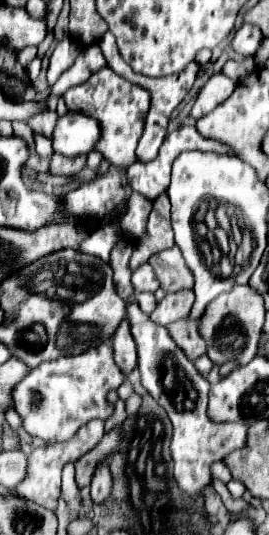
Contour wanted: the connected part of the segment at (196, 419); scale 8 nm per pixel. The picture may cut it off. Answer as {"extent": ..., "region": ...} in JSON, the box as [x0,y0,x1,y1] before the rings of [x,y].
{"extent":[127,305,247,495],"region":[[[129,305],[127,315],[131,321],[131,333],[137,343],[137,367],[141,371],[141,383],[149,391],[149,395],[167,411],[173,425],[171,439],[171,457],[173,457],[173,477],[179,489],[187,495],[201,495],[207,485],[211,485],[211,463],[223,461],[235,449],[243,449],[247,445],[247,429],[245,423],[225,423],[213,425],[207,417],[207,393],[209,383],[203,375],[197,373],[193,363],[173,345],[167,329],[149,321],[139,305]]]}

